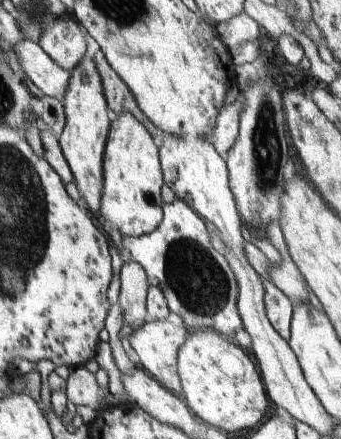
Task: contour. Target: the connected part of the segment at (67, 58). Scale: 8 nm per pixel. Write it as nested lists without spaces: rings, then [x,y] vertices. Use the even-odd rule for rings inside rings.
[[[72,16],[57,18],[49,24],[40,37],[39,45],[63,69],[70,72],[87,51],[81,25]]]

